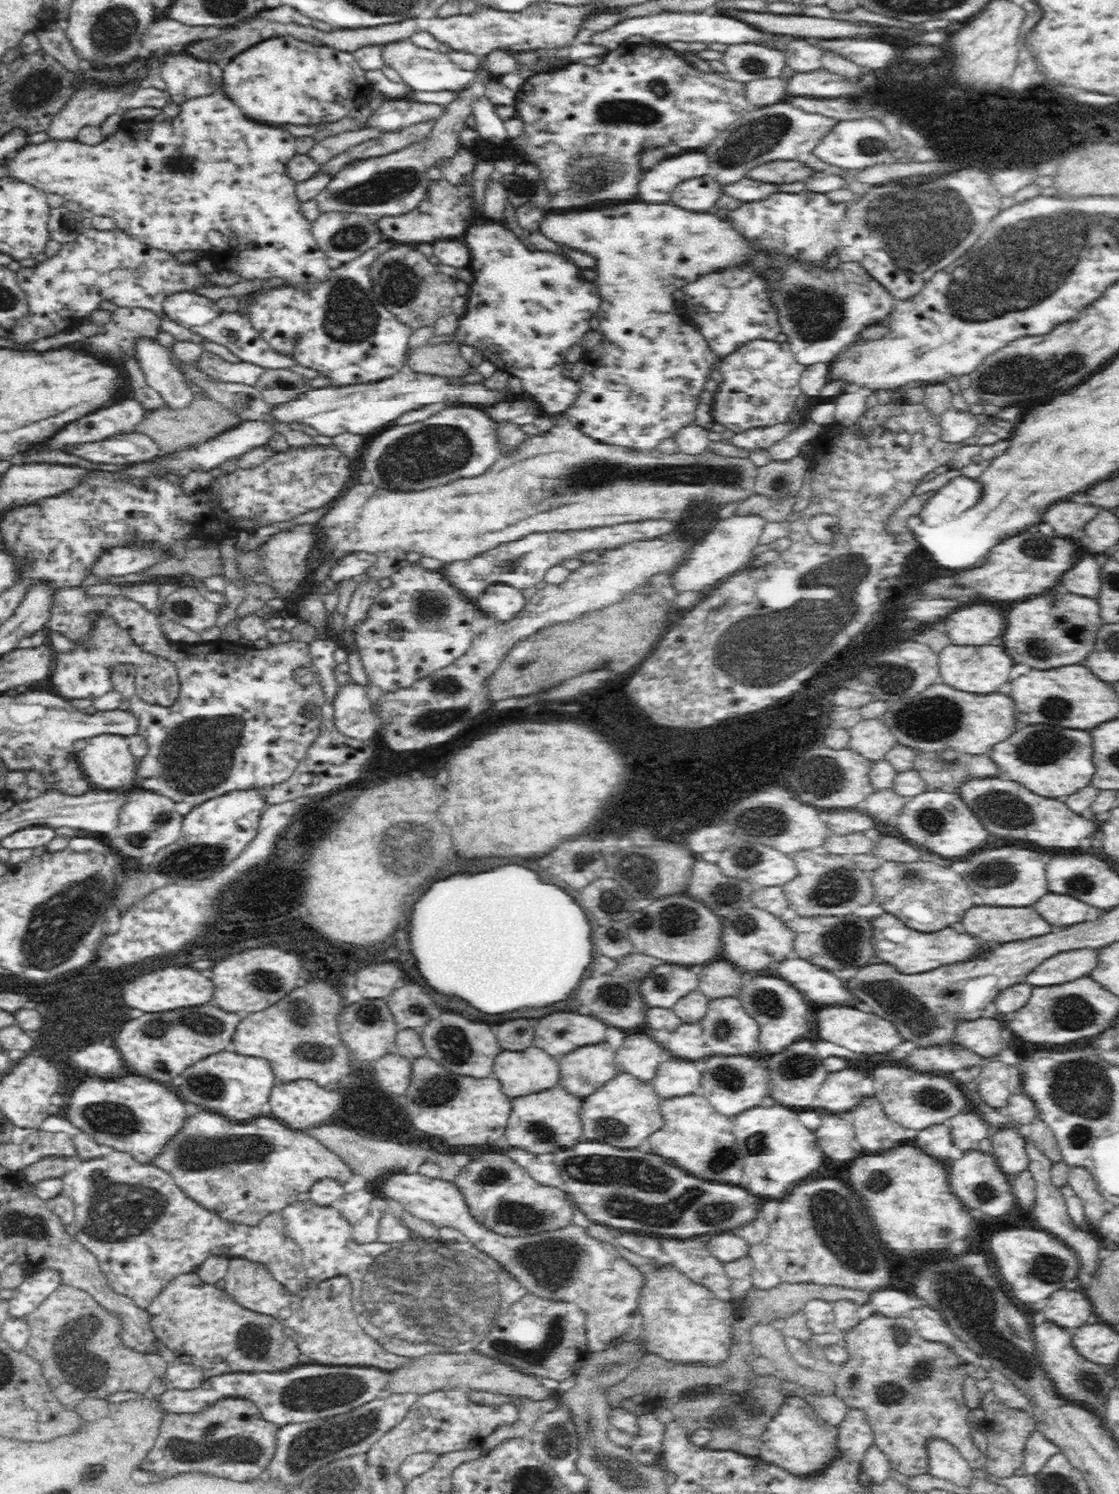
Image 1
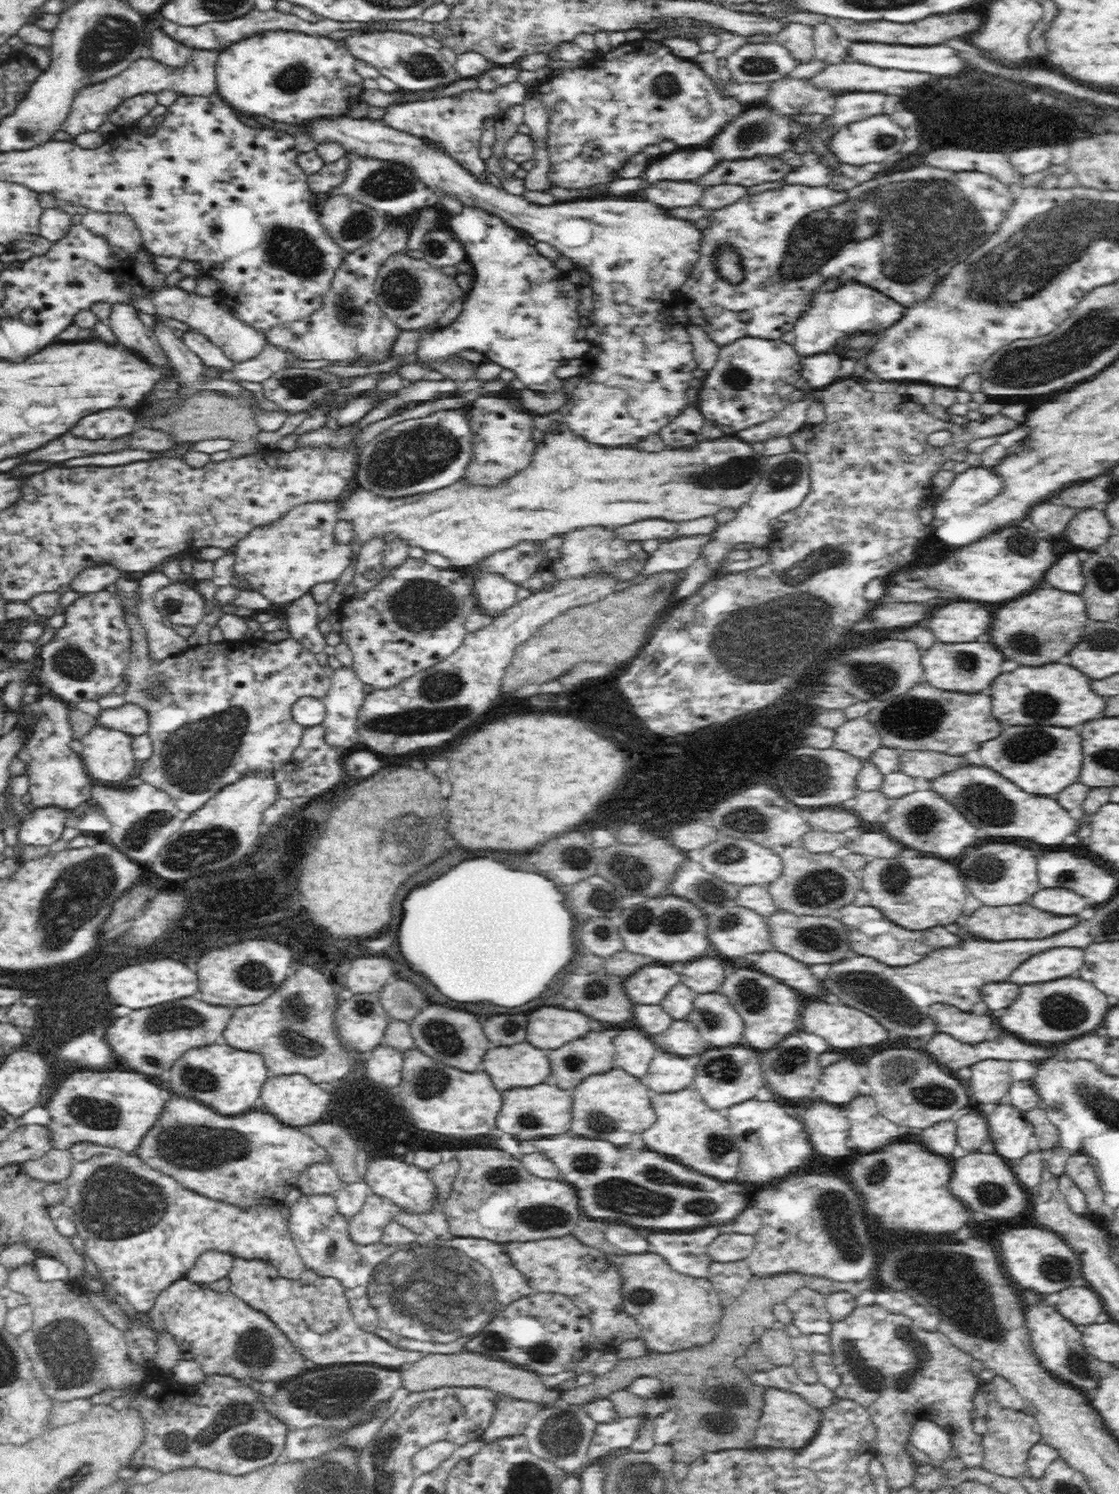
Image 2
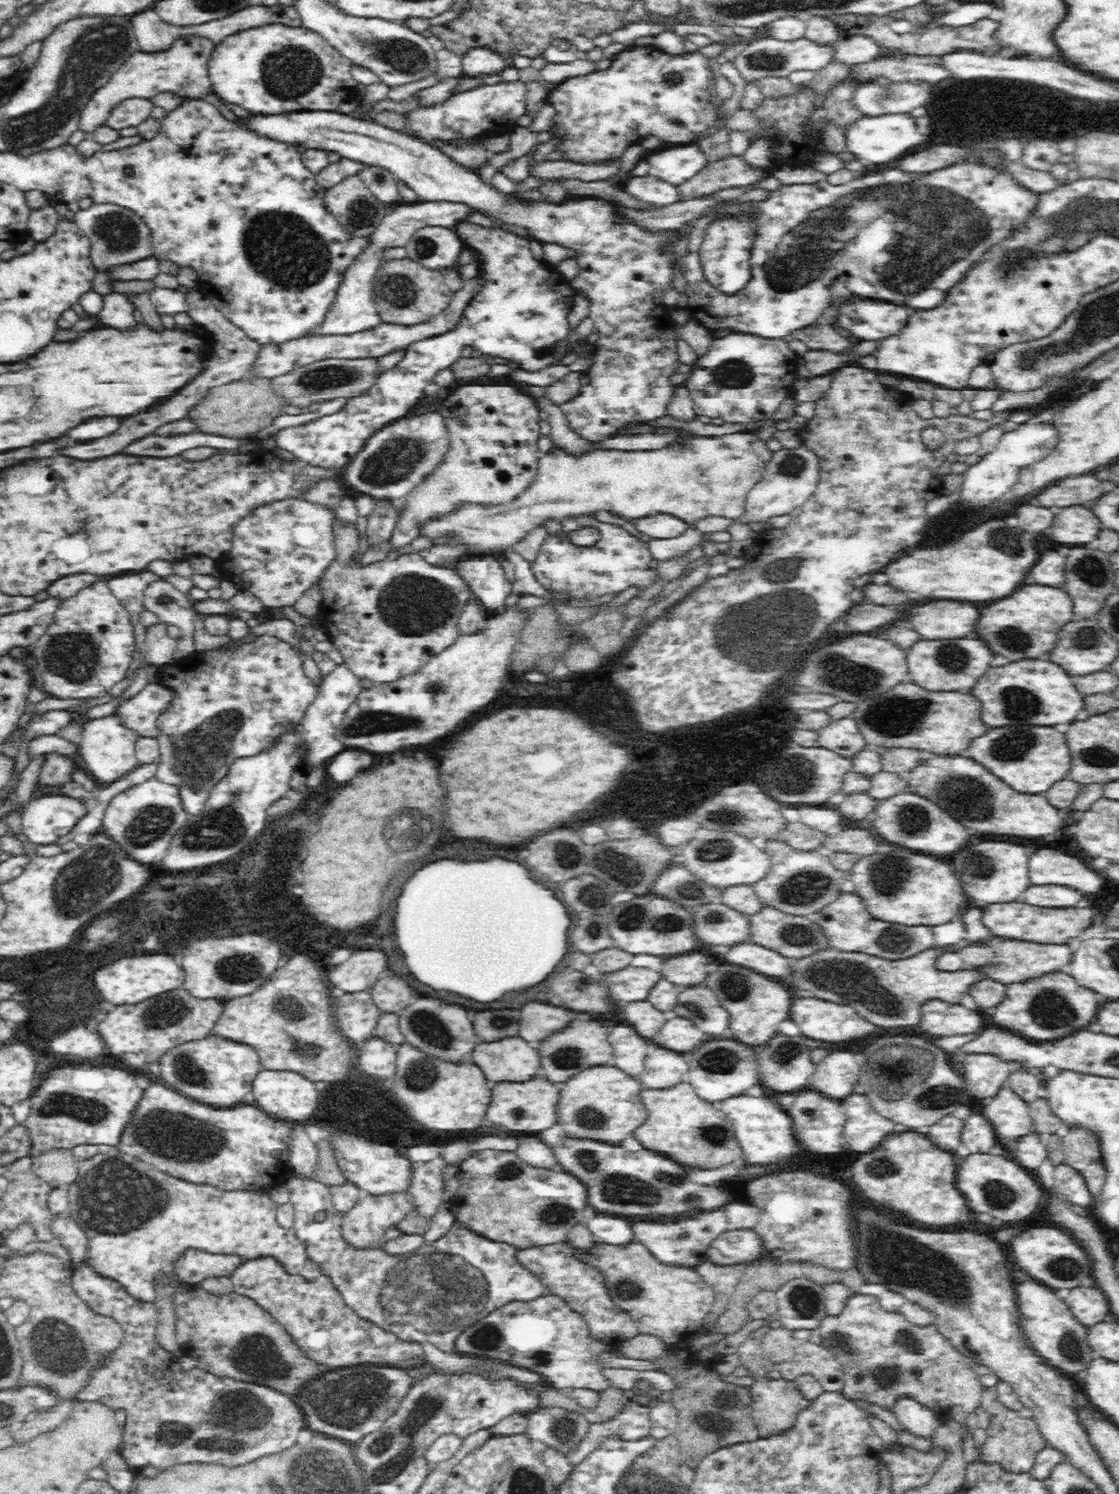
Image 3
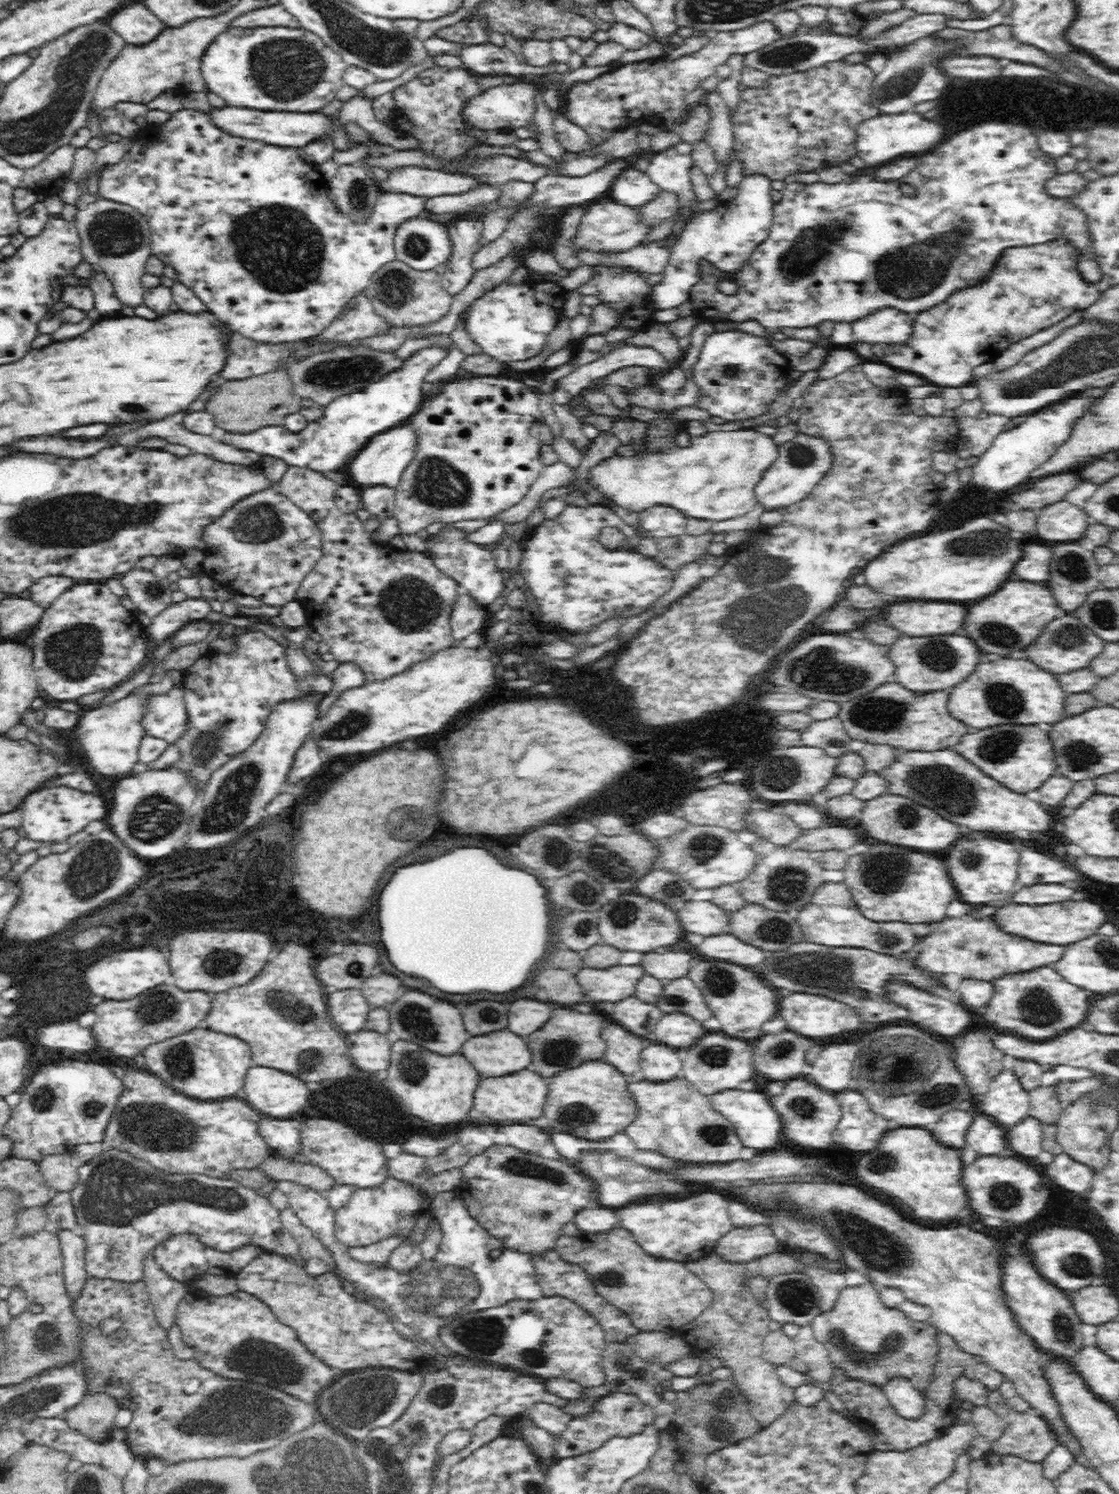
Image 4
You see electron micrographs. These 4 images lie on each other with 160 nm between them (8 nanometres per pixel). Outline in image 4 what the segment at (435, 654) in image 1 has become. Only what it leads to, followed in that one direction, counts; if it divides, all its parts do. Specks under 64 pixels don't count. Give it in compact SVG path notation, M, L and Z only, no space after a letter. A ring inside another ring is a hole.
M291 465L279 481L276 492L305 510L316 522L322 535L322 558L300 585L297 601L306 611L308 625L330 646L329 652L336 661L351 662L364 674L370 672L377 679L386 680L452 644L454 637L450 616L463 590L458 581L438 569L425 552L374 544L358 516L344 514L336 506L334 498L341 486L324 474Z

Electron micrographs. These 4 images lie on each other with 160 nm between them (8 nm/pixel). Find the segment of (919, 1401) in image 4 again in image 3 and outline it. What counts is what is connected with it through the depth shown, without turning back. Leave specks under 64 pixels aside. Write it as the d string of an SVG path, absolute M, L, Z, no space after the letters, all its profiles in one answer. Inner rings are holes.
M898 1398L892 1412L906 1431L914 1436L932 1440L935 1438L936 1430L942 1425L935 1411L922 1406L912 1398Z

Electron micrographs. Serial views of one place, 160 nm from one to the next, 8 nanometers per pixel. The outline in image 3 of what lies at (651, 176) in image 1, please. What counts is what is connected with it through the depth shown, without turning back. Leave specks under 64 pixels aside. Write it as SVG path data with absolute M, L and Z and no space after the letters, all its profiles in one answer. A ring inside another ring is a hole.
M698 144L678 145L671 149L650 154L648 174L675 185L694 178L709 163L706 153Z

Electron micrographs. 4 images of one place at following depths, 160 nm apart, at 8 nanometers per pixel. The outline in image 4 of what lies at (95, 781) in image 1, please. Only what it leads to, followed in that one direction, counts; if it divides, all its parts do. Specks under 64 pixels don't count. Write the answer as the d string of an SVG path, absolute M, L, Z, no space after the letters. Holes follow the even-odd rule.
M132 694L104 706L89 708L81 711L80 722L78 722L78 740L80 746L100 776L120 776L134 768L139 762L137 750L145 732L141 727L140 719L145 711L145 700L149 695Z

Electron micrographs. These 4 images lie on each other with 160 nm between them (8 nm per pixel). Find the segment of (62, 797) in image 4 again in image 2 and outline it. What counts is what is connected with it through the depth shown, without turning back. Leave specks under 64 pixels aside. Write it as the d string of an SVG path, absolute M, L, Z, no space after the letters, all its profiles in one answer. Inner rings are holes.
M56 806L35 808L21 822L18 840L22 846L50 846L61 838L68 811Z

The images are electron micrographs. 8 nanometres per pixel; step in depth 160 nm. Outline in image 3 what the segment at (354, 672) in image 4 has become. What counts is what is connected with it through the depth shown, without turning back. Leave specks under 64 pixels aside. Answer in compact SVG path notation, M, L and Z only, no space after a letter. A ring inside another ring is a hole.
M346 664L337 665L332 672L322 676L318 696L313 704L310 703L299 727L302 731L303 740L307 742L308 761L312 765L327 763L338 752L342 752L347 748L334 734L336 734L336 728L344 722L344 716L348 713L350 704L358 698L358 694L363 689L360 678Z

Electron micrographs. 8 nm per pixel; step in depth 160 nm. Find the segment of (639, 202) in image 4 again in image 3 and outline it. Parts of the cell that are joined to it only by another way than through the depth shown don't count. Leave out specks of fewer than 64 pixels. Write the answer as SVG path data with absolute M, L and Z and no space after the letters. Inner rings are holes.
M650 174L631 176L624 190L639 201L654 206L670 206L682 201L682 191L678 185L666 182Z

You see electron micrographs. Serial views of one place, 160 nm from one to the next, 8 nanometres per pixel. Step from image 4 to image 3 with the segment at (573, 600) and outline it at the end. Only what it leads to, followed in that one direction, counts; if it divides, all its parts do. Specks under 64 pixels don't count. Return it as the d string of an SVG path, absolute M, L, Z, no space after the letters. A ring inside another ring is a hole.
M578 518L562 522L562 532L572 532L581 528L596 528L602 536L598 544L584 546L572 544L568 536L548 536L541 545L530 568L536 580L549 591L561 592L569 599L594 600L603 595L618 595L634 592L650 586L658 577L655 569L648 564L653 559L647 542L630 536L620 526L598 522L596 518Z

